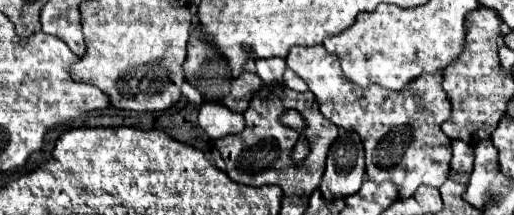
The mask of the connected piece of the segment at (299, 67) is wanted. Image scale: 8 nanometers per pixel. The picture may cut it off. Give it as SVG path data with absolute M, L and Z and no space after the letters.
M321 45L315 49L291 49L287 67L309 85L321 113L331 123L359 133L371 181L395 181L401 197L411 197L419 185L443 185L451 169L451 139L441 131L441 123L451 117L451 101L441 87L441 73L421 75L401 93L371 85L371 89L357 89L355 97L355 85L343 81L337 57L331 57Z

